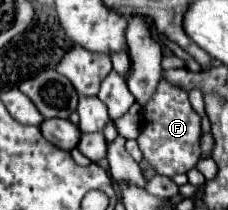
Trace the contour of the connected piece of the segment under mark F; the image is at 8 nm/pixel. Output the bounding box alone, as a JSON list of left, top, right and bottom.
[137,80,201,176]

